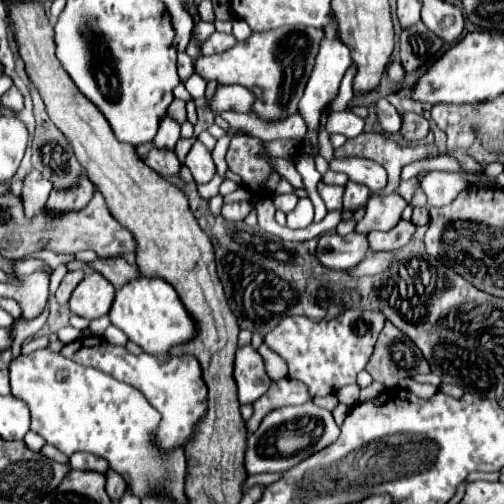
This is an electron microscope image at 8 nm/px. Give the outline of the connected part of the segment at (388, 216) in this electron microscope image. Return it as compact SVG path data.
M399 193L371 197L367 205L367 213L361 221L357 221L355 233L371 233L371 231L389 231L401 221L401 213L407 207L407 201Z

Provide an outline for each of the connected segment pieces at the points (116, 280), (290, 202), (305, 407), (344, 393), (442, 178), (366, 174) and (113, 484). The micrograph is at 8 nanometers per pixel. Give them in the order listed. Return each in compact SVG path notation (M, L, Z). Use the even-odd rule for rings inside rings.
M99 257L91 265L95 271L103 273L103 277L107 277L115 285L115 289L121 289L139 275L139 269L127 263L123 257Z
M295 193L277 195L277 197L273 199L273 203L275 203L275 207L277 207L277 209L281 209L283 213L289 213L289 211L297 205L297 195L295 195Z
M307 401L303 405L295 407L281 407L271 411L259 425L255 433L247 439L247 451L245 451L245 469L247 475L257 473L285 473L303 459L311 457L313 453L333 445L339 437L339 425L333 421L333 415L329 409L317 407L313 401Z
M353 383L353 385L345 385L343 389L337 391L337 397L339 397L339 401L345 403L347 407L357 405L357 401L359 401L359 385L357 385L357 383Z
M429 171L421 181L421 189L427 195L427 203L435 207L451 203L469 185L471 185L469 175L451 171Z
M335 157L335 159L331 159L329 165L333 171L341 171L341 173L349 175L351 181L367 185L369 191L377 191L387 185L385 169L381 165L377 165L375 161L369 161L363 157Z
M107 469L105 473L105 479L107 479L107 493L111 499L121 499L123 493L125 493L125 481L119 473L115 473L113 469Z

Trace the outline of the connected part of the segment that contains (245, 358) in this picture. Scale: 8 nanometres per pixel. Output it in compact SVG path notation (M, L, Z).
M251 343L237 349L233 377L237 381L239 403L253 403L269 389L271 383L271 379L265 373L263 359Z

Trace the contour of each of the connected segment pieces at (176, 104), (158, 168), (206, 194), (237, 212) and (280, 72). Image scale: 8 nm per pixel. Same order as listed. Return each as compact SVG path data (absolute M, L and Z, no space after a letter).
M173 99L173 103L169 105L169 109L167 109L167 113L169 113L169 117L173 119L173 121L177 121L179 125L183 125L185 123L185 101L179 101L179 99Z
M145 143L145 145L139 145L139 147L137 147L137 153L139 153L139 157L141 157L155 173L159 173L159 175L165 177L165 179L171 177L171 175L175 175L175 173L179 171L179 161L177 161L177 157L175 157L173 151L165 153L165 151L153 147L153 143Z
M215 175L209 183L205 183L205 185L197 185L197 193L199 193L199 197L201 199L205 199L205 201L209 201L211 197L215 197L217 193L219 193L219 185L221 185L221 177L219 175Z
M239 201L239 203L227 203L223 205L223 211L221 215L227 219L227 221L243 221L249 213L251 213L253 205L251 201Z
M281 27L271 31L253 33L247 41L239 41L233 49L211 55L197 57L193 67L195 73L205 81L217 81L219 85L239 83L255 95L253 113L263 121L281 121L297 113L297 103L313 69L313 61L319 49L321 29L315 27Z

